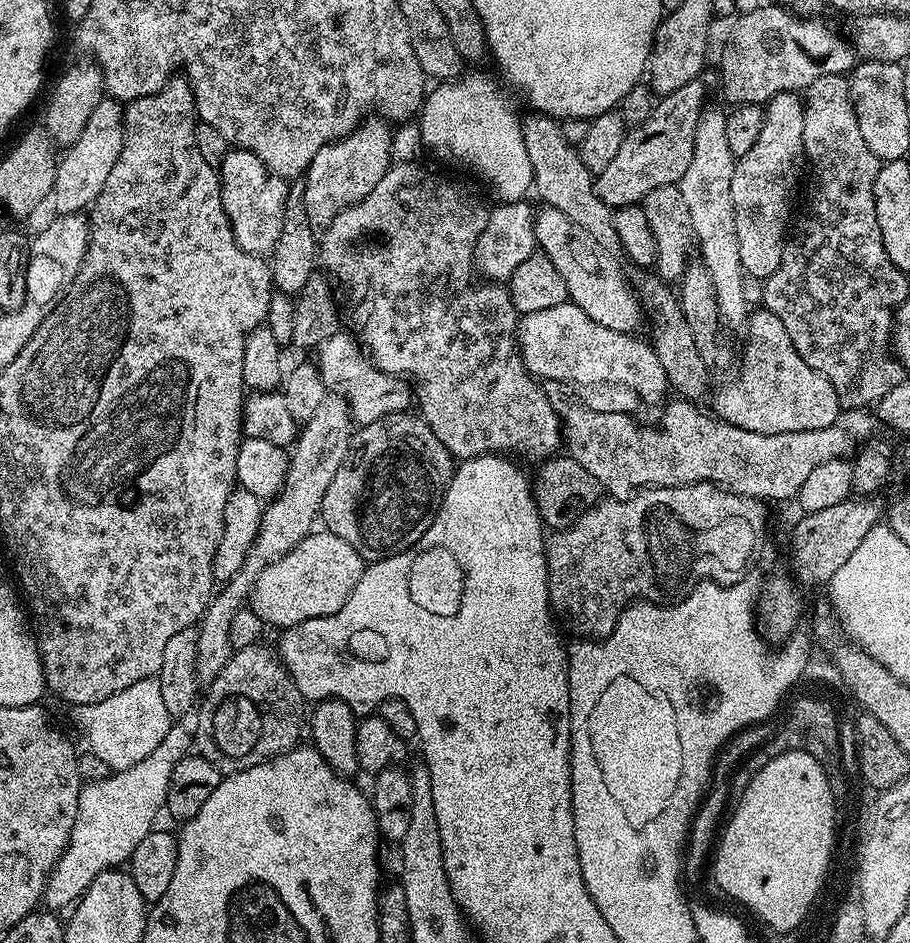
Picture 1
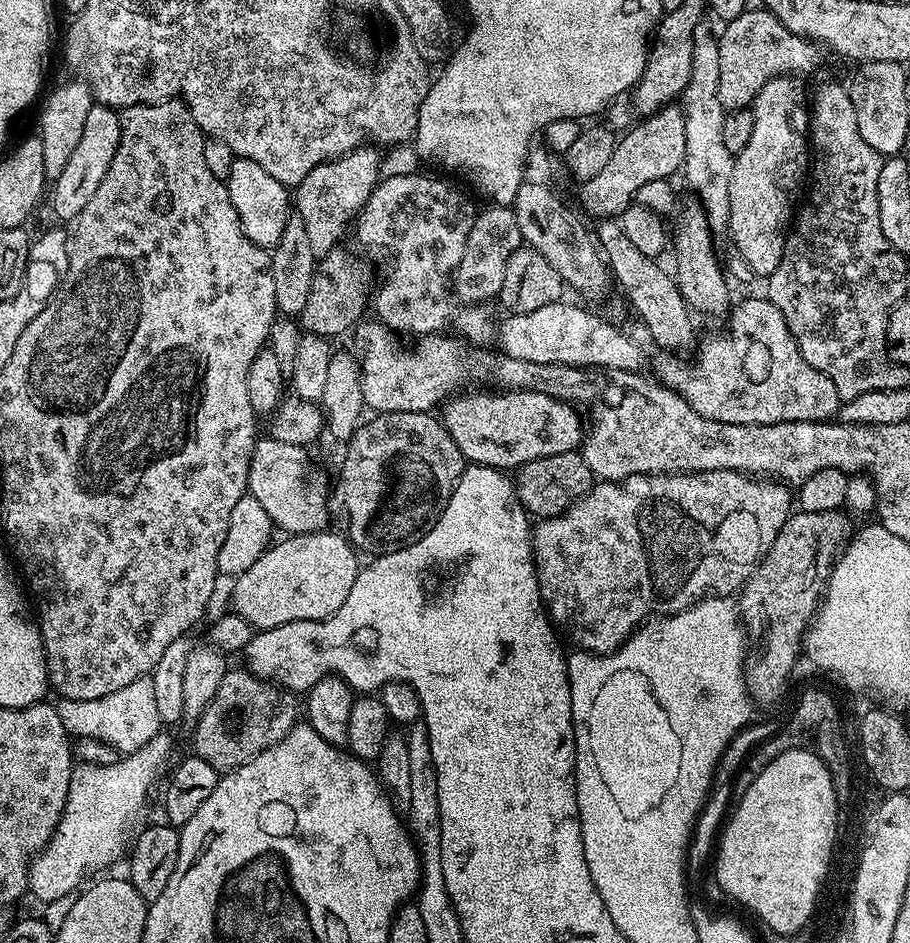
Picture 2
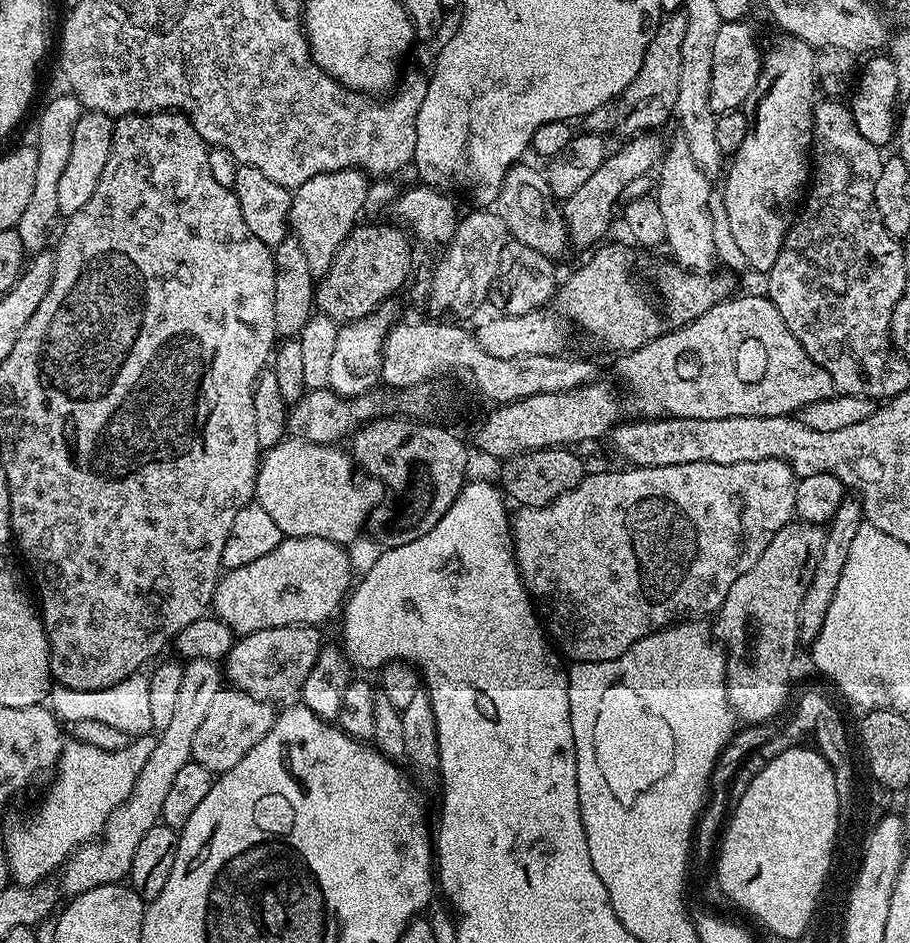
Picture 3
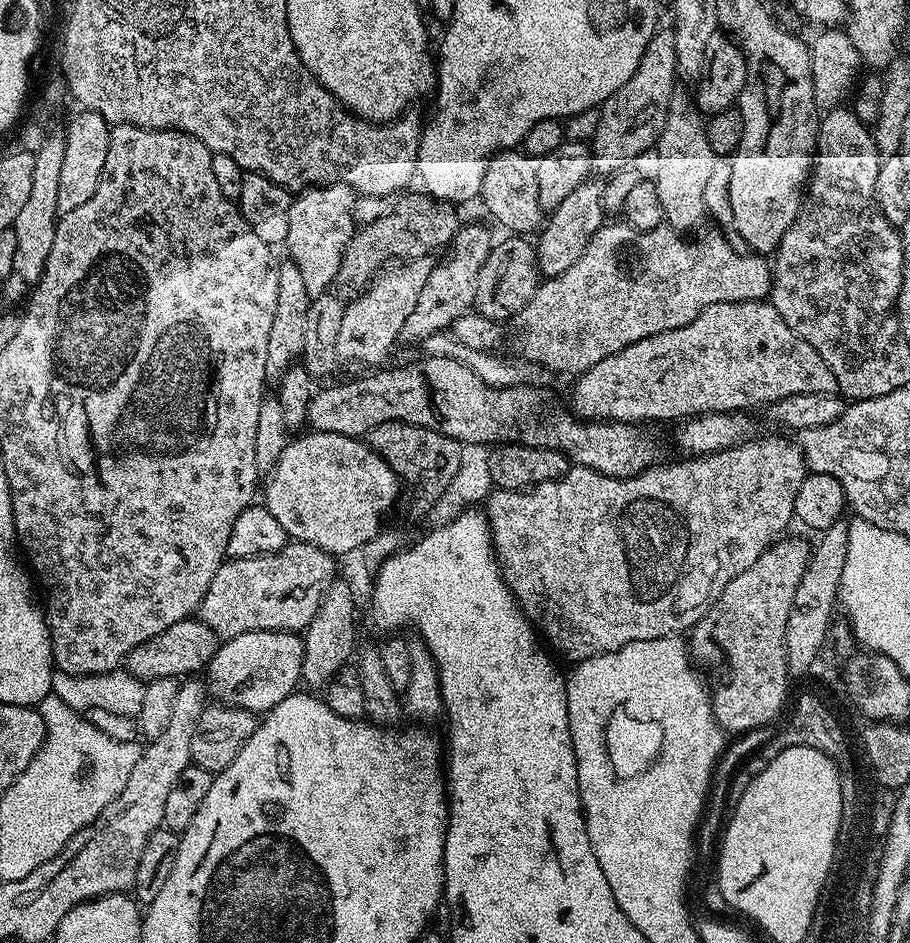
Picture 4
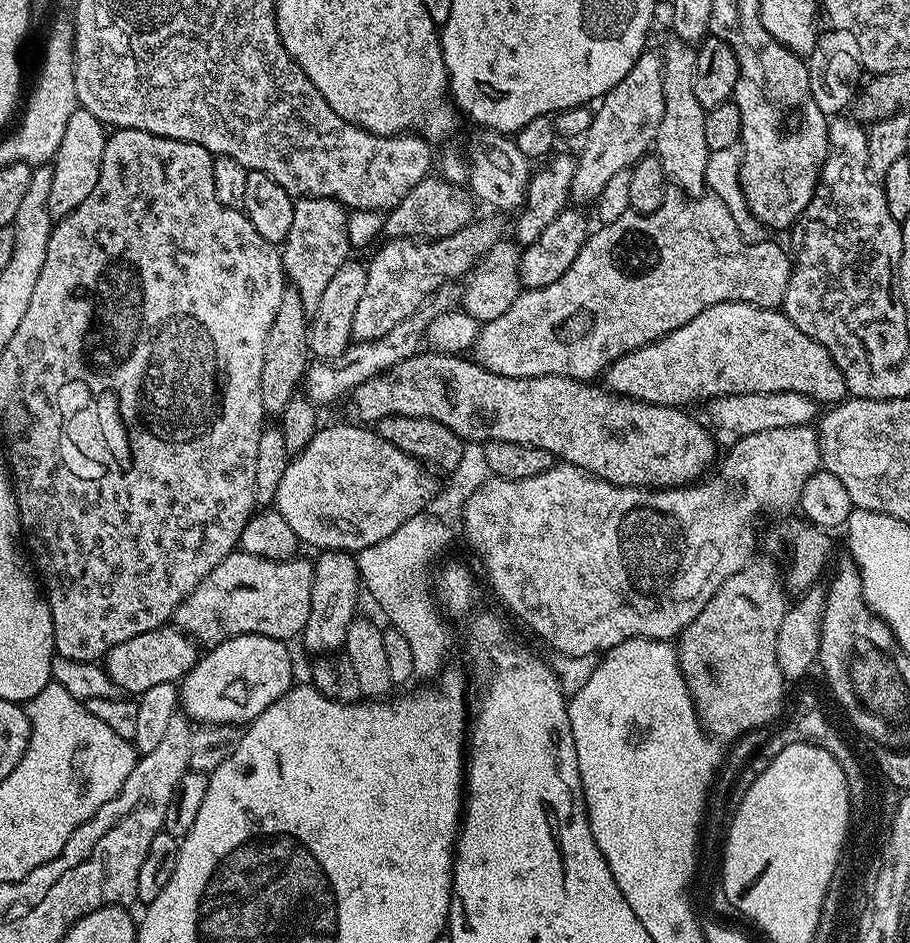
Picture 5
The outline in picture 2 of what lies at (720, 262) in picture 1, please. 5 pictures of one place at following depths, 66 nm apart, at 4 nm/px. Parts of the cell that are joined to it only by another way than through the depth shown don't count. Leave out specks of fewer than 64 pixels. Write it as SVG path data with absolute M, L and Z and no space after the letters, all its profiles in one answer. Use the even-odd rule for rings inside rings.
M701 22L694 30L694 46L690 62L690 80L684 88L682 107L686 118L686 154L682 176L688 179L695 199L704 209L708 226L713 233L724 234L730 222L730 174L734 155L726 150L722 139L725 115L722 102L718 102L718 46L715 35L708 36L707 23Z

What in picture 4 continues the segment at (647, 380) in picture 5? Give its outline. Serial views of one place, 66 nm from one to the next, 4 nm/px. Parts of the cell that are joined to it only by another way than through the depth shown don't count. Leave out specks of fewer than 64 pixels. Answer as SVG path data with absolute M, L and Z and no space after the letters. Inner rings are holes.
M762 300L711 304L686 326L642 338L642 342L626 346L626 350L610 354L610 358L604 358L577 380L580 381L572 388L572 410L579 417L622 422L638 418L672 420L678 416L699 418L705 414L728 414L736 410L732 408L750 407L755 400L767 406L773 400L794 394L827 396L837 391L834 374L830 366L822 362L822 354L786 326L771 302Z

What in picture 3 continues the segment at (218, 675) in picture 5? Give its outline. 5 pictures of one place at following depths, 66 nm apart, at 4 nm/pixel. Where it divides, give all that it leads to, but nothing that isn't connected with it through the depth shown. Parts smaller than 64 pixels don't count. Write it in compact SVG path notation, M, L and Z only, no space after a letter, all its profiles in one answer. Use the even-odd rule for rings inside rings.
M297 626L258 630L241 635L233 643L222 664L227 683L229 680L233 689L242 691L255 700L277 702L276 700L291 701L299 697L300 687L306 682L306 674L310 674L322 647L320 631L316 626Z

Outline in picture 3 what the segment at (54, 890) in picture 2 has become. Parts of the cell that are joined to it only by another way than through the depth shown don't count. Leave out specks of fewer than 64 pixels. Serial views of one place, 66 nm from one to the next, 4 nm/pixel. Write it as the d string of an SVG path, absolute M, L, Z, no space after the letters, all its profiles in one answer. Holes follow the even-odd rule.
M145 734L139 737L138 742L129 743L128 747L107 752L98 746L86 745L77 742L68 742L64 745L64 751L60 753L60 760L51 777L52 785L40 804L40 809L29 820L16 824L8 832L8 870L11 879L20 886L36 886L41 883L43 876L48 876L57 871L64 861L81 848L83 844L95 841L103 833L104 823L114 814L122 802L134 790L134 782L138 782L138 774L142 774L142 766L146 766L146 760L156 749L156 736Z

